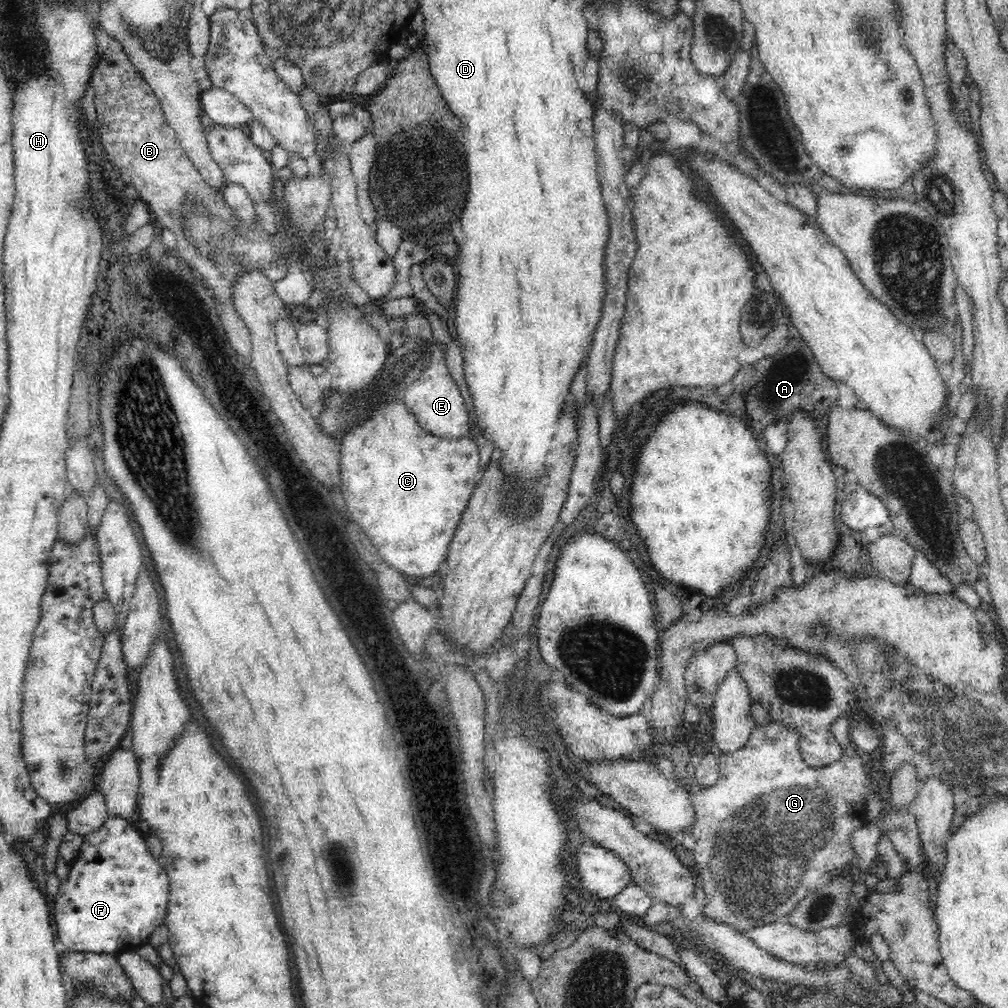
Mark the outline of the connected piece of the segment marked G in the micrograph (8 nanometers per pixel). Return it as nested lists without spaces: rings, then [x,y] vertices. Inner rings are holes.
[[[847,717],[838,718],[831,732],[843,749],[840,760],[822,768],[812,768],[800,756],[796,731],[781,726],[780,722],[756,726],[744,747],[718,756],[718,780],[694,794],[694,864],[704,878],[702,884],[710,884],[706,890],[704,916],[712,922],[744,934],[751,928],[781,920],[814,888],[818,878],[830,870],[847,868],[854,858],[848,840],[867,819],[866,796],[874,778],[864,770],[864,762],[850,742]],[[714,884],[724,884],[724,892]]]

